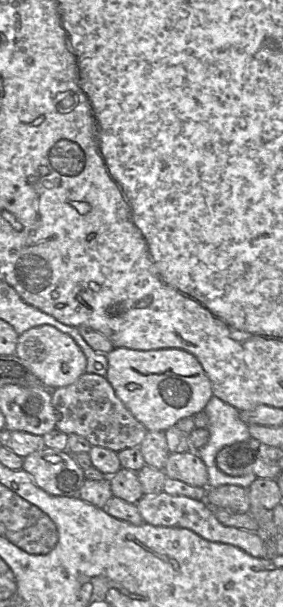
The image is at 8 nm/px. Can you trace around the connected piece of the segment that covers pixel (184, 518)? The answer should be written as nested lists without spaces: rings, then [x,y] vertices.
[[[162,491],[159,494],[144,495],[137,503],[144,520],[154,526],[178,527],[189,529],[211,542],[236,546],[256,558],[267,557],[267,548],[257,532],[251,532],[222,524],[205,500],[195,500],[186,496],[175,496]]]

